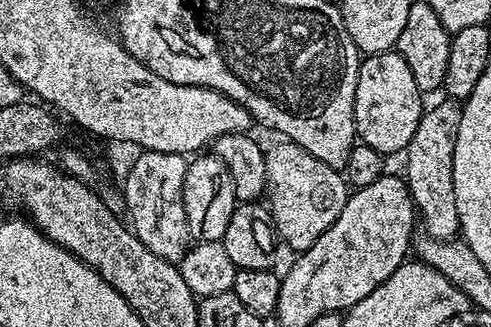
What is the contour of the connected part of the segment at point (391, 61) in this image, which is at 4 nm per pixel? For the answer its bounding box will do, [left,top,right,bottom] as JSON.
[354,52,422,156]

